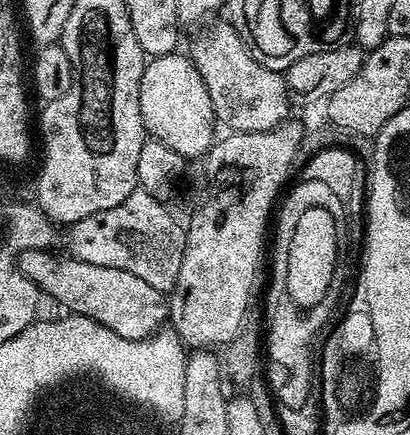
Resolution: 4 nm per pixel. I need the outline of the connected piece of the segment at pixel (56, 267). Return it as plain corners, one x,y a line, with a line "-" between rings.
24,249
21,252
21,257
18,257
19,267
47,296
49,293
54,300
61,301
68,308
68,311
73,314
88,316
90,319
104,324
106,327
113,329
118,335
130,340
151,338
169,320
168,301
165,294
155,290
154,287
150,287
149,283
146,283
144,279
138,279
130,271
122,271
116,267
91,266
90,263
73,259
59,261
52,253
54,252
48,249

